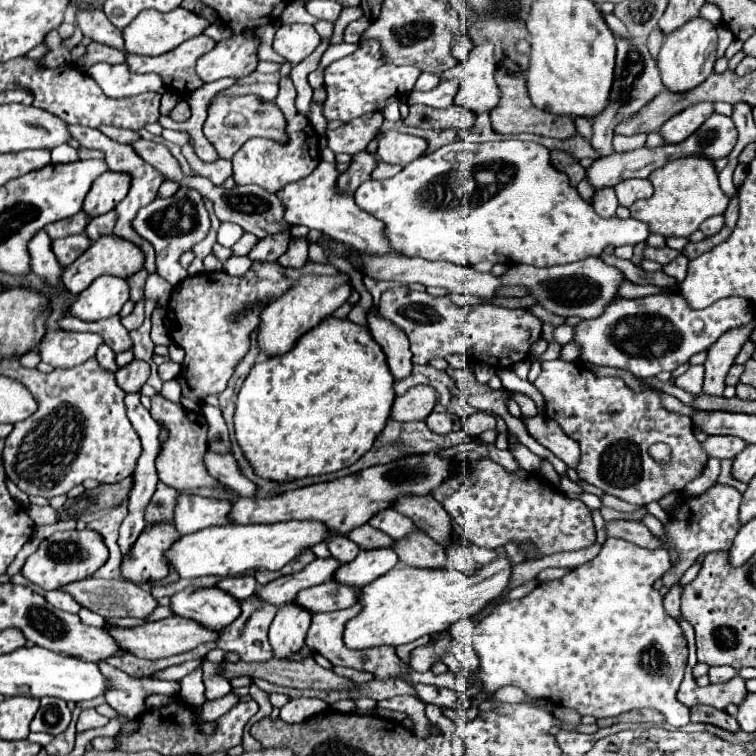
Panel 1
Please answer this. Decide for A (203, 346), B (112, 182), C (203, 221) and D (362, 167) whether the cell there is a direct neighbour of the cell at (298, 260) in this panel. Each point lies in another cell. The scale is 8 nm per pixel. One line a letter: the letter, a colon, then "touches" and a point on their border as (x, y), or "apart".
A: touches (292, 267)
B: apart
C: apart
D: apart

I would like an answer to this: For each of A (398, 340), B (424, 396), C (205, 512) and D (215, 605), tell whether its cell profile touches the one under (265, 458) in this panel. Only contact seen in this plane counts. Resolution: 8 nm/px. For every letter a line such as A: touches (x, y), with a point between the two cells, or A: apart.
A: touches (383, 354)
B: touches (391, 407)
C: apart
D: apart

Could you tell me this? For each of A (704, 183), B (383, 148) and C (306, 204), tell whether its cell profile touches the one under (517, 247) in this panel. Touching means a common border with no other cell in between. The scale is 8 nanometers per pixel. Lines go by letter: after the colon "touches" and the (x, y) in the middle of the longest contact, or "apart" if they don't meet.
A: touches (644, 222)
B: touches (414, 159)
C: touches (374, 218)

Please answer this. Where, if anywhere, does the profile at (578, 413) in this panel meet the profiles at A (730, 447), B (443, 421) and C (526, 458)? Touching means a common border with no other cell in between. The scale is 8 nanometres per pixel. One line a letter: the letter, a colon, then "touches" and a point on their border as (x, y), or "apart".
A: touches (704, 449)
B: apart
C: apart

